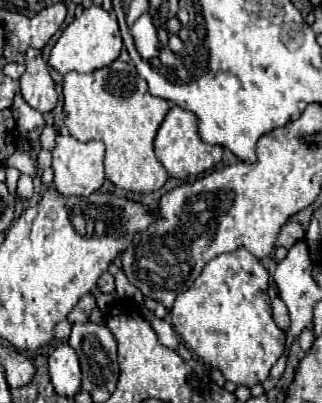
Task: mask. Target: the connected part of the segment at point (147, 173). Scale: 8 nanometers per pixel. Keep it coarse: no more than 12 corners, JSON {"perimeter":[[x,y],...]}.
{"perimeter":[[133,63],[63,79],[77,141],[103,141],[107,179],[133,193],[169,173],[153,139],[169,101]]}

